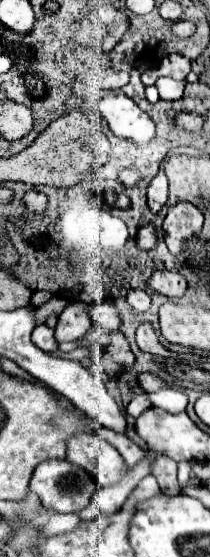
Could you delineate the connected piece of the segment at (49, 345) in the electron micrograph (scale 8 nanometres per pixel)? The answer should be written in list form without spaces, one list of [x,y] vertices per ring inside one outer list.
[[[46,325],[34,327],[32,341],[34,341],[34,345],[38,345],[42,351],[48,351],[48,353],[52,353],[52,351],[58,349],[58,343],[56,343],[56,339],[54,339],[54,329],[50,329],[50,327],[46,327]]]

